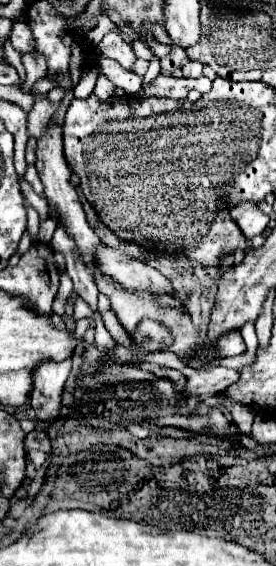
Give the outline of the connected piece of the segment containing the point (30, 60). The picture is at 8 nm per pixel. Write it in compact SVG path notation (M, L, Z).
M37 52L22 55L21 61L26 72L24 86L21 90L29 93L36 81L46 77L47 63L45 57Z

